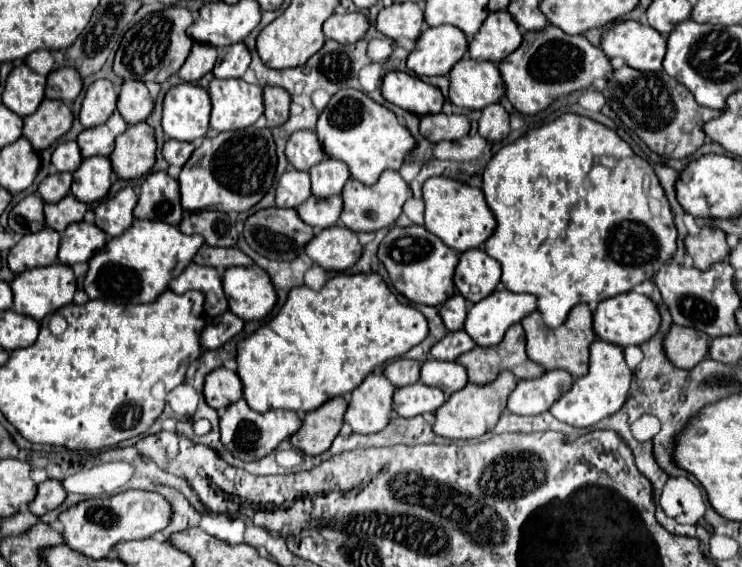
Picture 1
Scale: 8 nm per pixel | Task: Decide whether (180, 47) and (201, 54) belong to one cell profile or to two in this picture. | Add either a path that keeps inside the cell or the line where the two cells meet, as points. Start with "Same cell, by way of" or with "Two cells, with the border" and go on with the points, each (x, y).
Two cells, with the border (177, 74), (184, 61), (188, 58), (193, 42)

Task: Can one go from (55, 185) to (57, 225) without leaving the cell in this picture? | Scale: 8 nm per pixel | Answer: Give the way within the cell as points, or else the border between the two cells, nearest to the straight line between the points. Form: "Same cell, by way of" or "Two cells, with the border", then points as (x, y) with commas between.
Two cells, with the border (45, 204), (58, 203), (58, 201), (64, 199), (64, 197), (71, 192)

